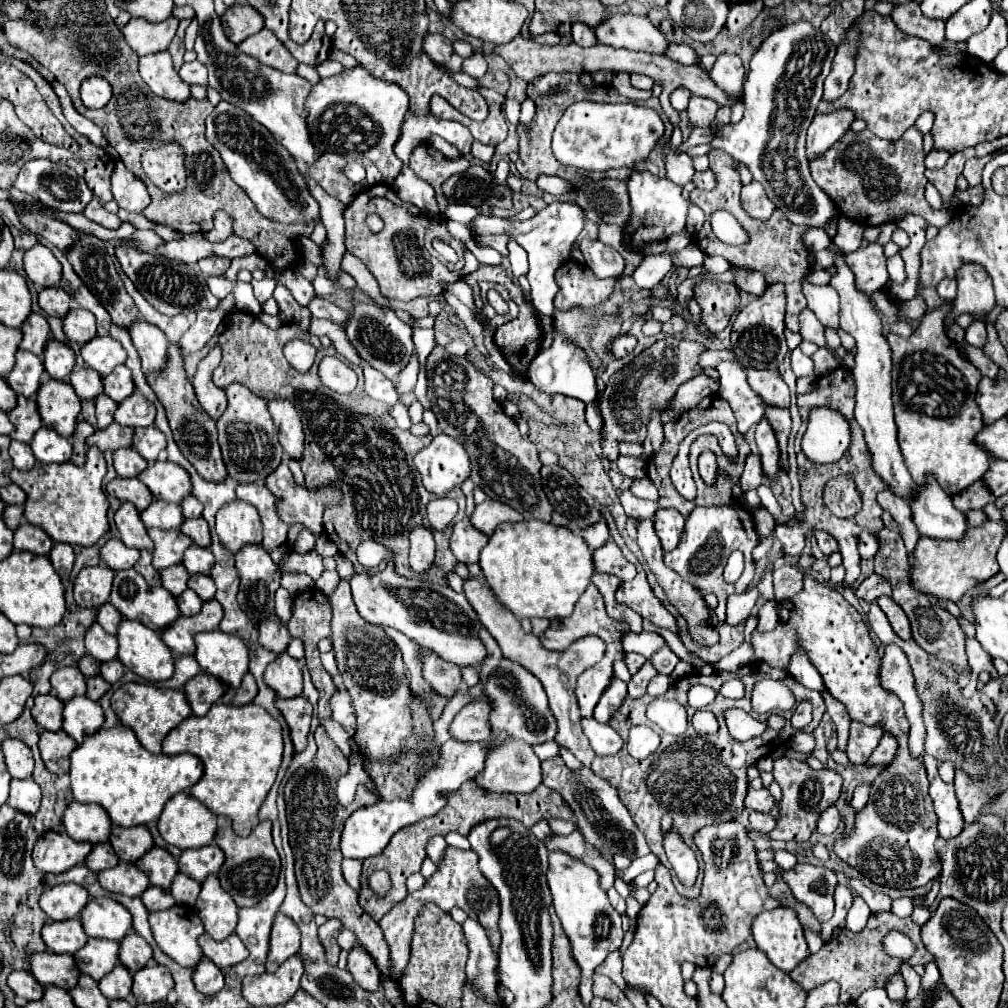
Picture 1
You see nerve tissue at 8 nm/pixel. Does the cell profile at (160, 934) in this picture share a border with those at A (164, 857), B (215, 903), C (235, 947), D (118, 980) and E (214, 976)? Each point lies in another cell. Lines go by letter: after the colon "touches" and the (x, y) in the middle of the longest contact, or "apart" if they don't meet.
A: apart
B: touches (199, 918)
C: touches (199, 945)
D: apart
E: touches (198, 962)

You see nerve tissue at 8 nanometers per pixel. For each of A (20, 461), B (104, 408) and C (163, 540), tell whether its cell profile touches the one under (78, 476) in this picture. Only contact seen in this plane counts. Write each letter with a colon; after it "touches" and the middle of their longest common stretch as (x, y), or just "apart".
A: touches (22, 470)
B: apart
C: apart

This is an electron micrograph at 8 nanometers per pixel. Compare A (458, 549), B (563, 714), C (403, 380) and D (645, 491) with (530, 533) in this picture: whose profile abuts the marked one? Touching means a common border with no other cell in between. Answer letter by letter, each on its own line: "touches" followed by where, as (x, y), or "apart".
A: touches (481, 549)
B: touches (497, 601)
C: apart
D: apart

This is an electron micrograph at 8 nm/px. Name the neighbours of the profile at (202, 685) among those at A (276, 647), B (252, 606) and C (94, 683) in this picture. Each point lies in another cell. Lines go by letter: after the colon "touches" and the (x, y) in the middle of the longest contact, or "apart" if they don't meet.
A: apart
B: apart
C: apart

